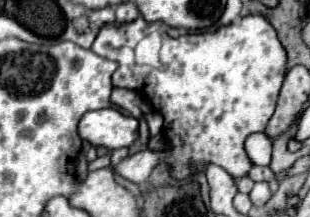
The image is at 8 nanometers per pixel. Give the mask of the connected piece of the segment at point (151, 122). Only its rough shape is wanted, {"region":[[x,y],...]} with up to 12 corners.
{"region":[[160,113],[146,115],[151,137],[162,132],[163,117]]}

